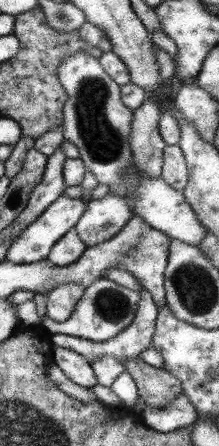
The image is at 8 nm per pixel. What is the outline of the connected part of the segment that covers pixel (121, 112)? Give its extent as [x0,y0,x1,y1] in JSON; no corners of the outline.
[56,50,134,196]

